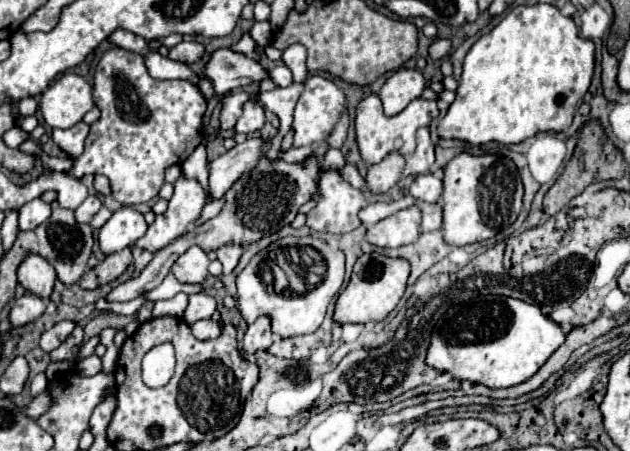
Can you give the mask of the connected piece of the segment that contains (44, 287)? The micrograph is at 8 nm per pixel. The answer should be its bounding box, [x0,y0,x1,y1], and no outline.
[18,252,56,300]

